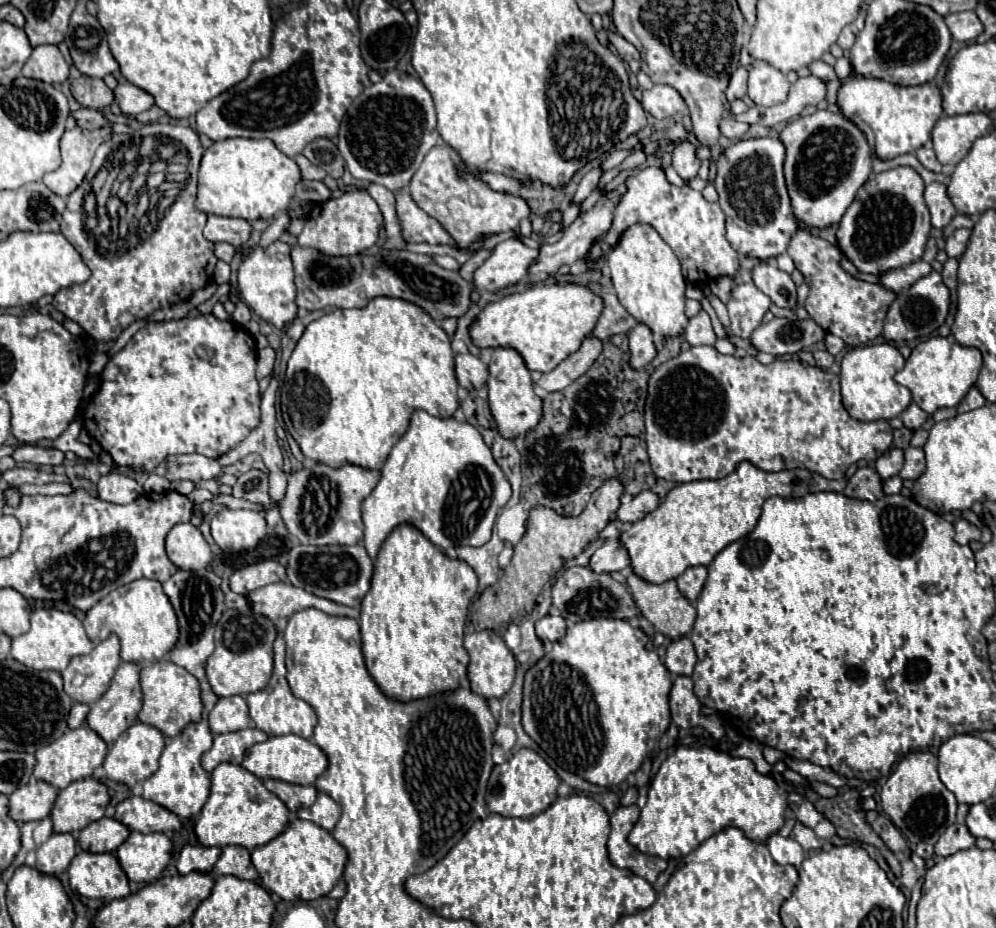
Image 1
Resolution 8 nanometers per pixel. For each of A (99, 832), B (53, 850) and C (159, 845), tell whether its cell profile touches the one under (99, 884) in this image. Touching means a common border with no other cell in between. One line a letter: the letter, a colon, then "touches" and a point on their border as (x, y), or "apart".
A: touches (97, 852)
B: touches (71, 859)
C: touches (122, 867)

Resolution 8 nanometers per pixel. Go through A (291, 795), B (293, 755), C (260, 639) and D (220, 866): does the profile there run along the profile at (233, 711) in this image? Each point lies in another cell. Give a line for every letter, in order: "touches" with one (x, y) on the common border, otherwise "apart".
A: apart
B: apart
C: touches (233, 695)
D: apart

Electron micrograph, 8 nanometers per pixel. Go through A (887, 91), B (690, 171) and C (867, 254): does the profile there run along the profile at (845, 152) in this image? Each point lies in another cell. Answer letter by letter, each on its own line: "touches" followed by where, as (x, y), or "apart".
A: touches (859, 129)
B: apart
C: touches (854, 198)

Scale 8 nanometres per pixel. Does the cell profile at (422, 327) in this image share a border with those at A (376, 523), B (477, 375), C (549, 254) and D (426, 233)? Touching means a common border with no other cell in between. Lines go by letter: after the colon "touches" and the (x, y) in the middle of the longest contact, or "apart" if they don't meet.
A: touches (408, 426)
B: touches (455, 371)
C: apart
D: apart

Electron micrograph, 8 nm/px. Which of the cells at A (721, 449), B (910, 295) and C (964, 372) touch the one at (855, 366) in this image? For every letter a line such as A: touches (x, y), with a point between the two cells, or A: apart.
A: touches (846, 408)
B: touches (891, 341)
C: touches (902, 384)

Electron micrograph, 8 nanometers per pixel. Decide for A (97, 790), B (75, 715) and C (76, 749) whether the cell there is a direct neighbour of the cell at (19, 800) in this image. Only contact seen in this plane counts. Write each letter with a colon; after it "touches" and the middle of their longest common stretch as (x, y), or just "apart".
A: touches (54, 802)
B: apart
C: touches (49, 783)

